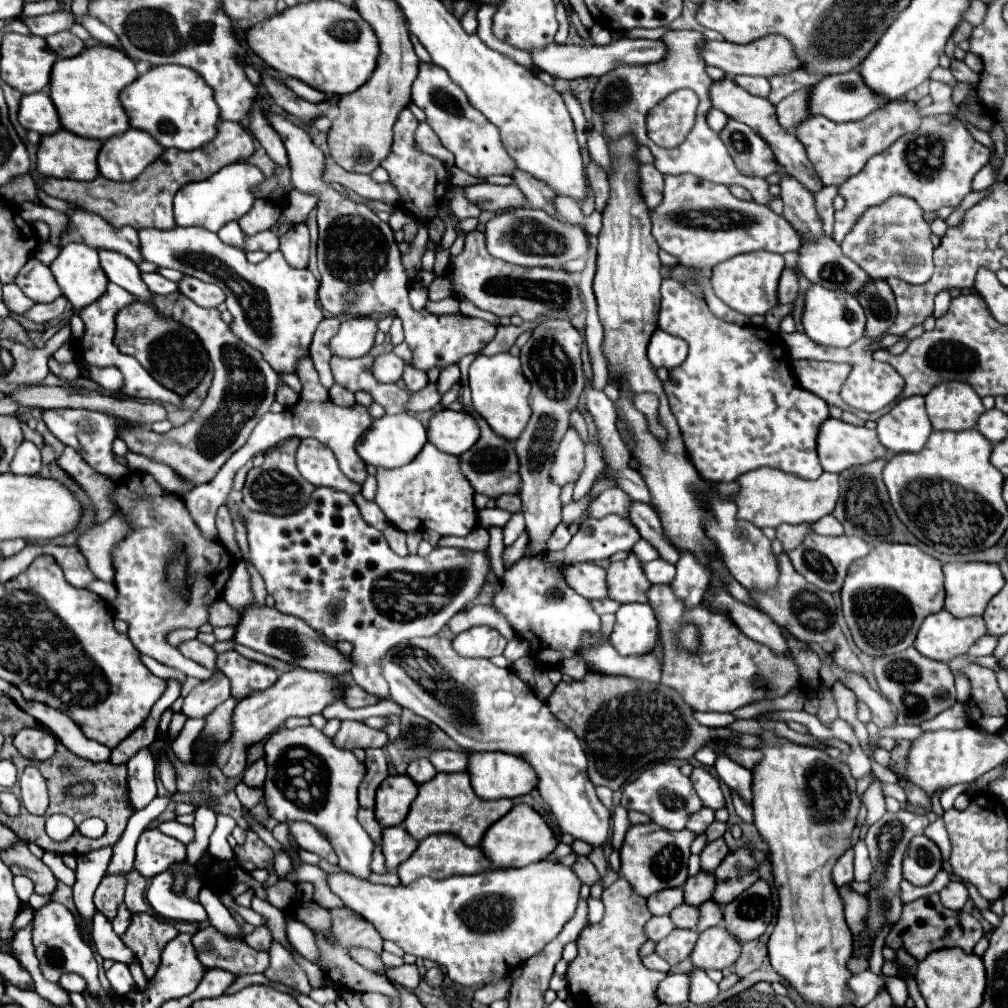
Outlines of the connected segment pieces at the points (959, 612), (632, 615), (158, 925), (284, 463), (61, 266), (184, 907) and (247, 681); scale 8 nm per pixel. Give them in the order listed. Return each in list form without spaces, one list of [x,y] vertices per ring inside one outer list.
[[[949,562],[943,566],[943,574],[945,574],[945,610],[949,610],[957,618],[981,616],[991,598],[1005,584],[999,566],[987,562]]]
[[[623,604],[611,632],[613,648],[623,654],[645,654],[655,648],[657,620],[649,604]]]
[[[133,914],[131,924],[121,936],[121,940],[141,962],[145,976],[151,980],[161,964],[159,960],[163,948],[175,936],[179,936],[179,930],[173,924],[163,922],[151,914]]]
[[[289,438],[289,440],[283,440],[281,444],[269,448],[265,452],[263,466],[251,468],[247,472],[247,480],[243,486],[243,502],[249,510],[285,516],[285,514],[293,514],[293,512],[301,510],[309,502],[309,496],[315,490],[315,486],[309,484],[297,470],[295,452],[297,452],[299,442],[301,442],[299,438]]]
[[[65,244],[65,246],[61,246],[59,256],[51,262],[49,268],[51,268],[51,272],[53,272],[53,276],[55,276],[61,292],[67,296],[67,300],[73,306],[73,315],[70,319],[72,329],[71,339],[77,341],[84,334],[84,324],[76,309],[83,308],[83,306],[91,304],[91,302],[95,302],[105,292],[109,280],[107,280],[105,272],[101,272],[97,250],[89,248],[87,244]]]
[[[166,870],[155,876],[146,892],[147,901],[153,910],[167,920],[187,920],[203,922],[207,920],[205,908],[197,900],[191,900],[187,894],[173,892],[173,874]]]
[[[236,650],[219,654],[217,664],[219,670],[231,681],[231,695],[236,697],[237,703],[252,692],[269,688],[278,679],[272,667],[247,659]]]

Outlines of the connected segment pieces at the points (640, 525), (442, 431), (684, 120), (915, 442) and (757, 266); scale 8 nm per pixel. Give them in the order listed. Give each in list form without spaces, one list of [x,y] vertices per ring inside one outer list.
[[[631,502],[629,520],[633,520],[641,538],[645,538],[649,544],[653,544],[659,550],[659,556],[663,560],[669,560],[671,564],[675,564],[679,560],[677,548],[673,548],[673,544],[663,536],[663,526],[661,526],[655,510],[649,504]]]
[[[437,410],[427,426],[427,440],[441,452],[461,456],[479,438],[479,426],[465,412]]]
[[[689,90],[673,92],[647,116],[649,138],[661,148],[679,146],[693,128],[697,114],[697,94]]]
[[[921,396],[899,400],[877,420],[879,442],[893,454],[919,452],[931,430],[931,422],[925,414],[925,398]]]
[[[751,252],[751,254],[733,256],[717,266],[713,266],[713,274],[711,274],[713,292],[735,312],[741,312],[745,316],[767,314],[771,308],[775,308],[779,304],[777,286],[779,286],[779,276],[781,276],[783,268],[785,268],[785,260],[779,254]]]

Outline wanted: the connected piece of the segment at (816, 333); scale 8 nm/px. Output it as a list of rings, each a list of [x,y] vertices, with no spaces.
[[[813,286],[805,296],[803,326],[805,326],[805,334],[821,346],[849,348],[851,344],[855,344],[865,336],[865,312],[861,304],[847,292],[835,292],[821,286]]]

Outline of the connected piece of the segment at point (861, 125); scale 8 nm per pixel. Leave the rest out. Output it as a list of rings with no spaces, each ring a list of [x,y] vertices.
[[[897,100],[897,102],[889,102],[885,108],[875,110],[869,116],[865,116],[863,120],[857,120],[857,122],[837,124],[833,120],[825,120],[825,116],[811,116],[797,126],[795,136],[805,146],[807,158],[811,160],[811,164],[813,164],[817,176],[821,178],[821,182],[825,186],[829,186],[829,184],[839,186],[849,176],[861,172],[861,168],[865,166],[865,162],[871,156],[875,156],[877,152],[883,152],[899,136],[915,132],[917,128],[919,128],[919,114],[913,108],[913,104],[905,102],[905,100]]]

